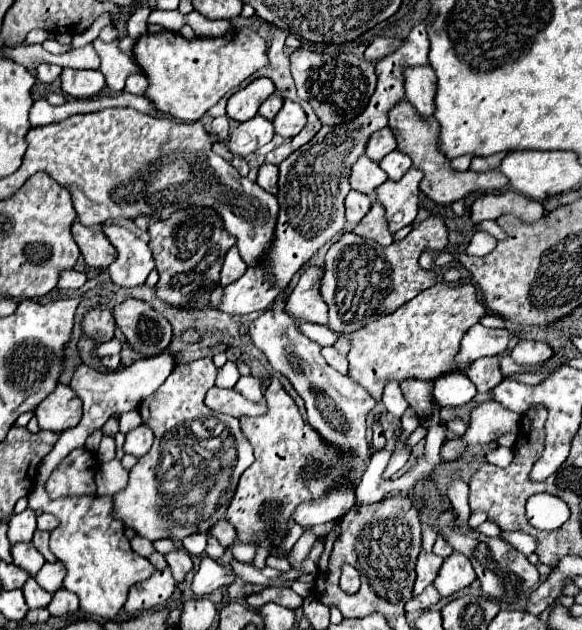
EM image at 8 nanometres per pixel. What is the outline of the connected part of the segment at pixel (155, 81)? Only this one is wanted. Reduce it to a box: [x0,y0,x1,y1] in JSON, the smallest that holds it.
[132,28,268,122]

